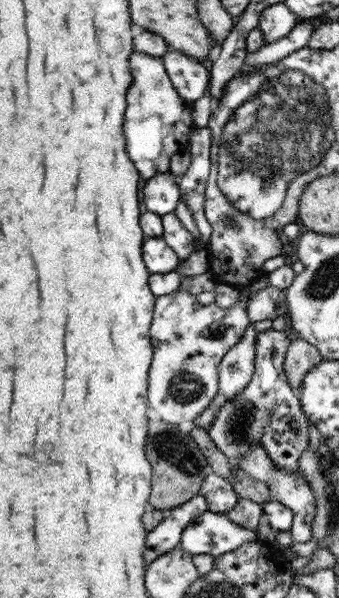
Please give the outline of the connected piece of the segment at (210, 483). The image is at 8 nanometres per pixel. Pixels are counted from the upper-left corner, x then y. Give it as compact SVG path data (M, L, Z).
M214 472L203 480L200 495L205 498L210 512L223 515L232 510L240 499L231 487L231 482Z

